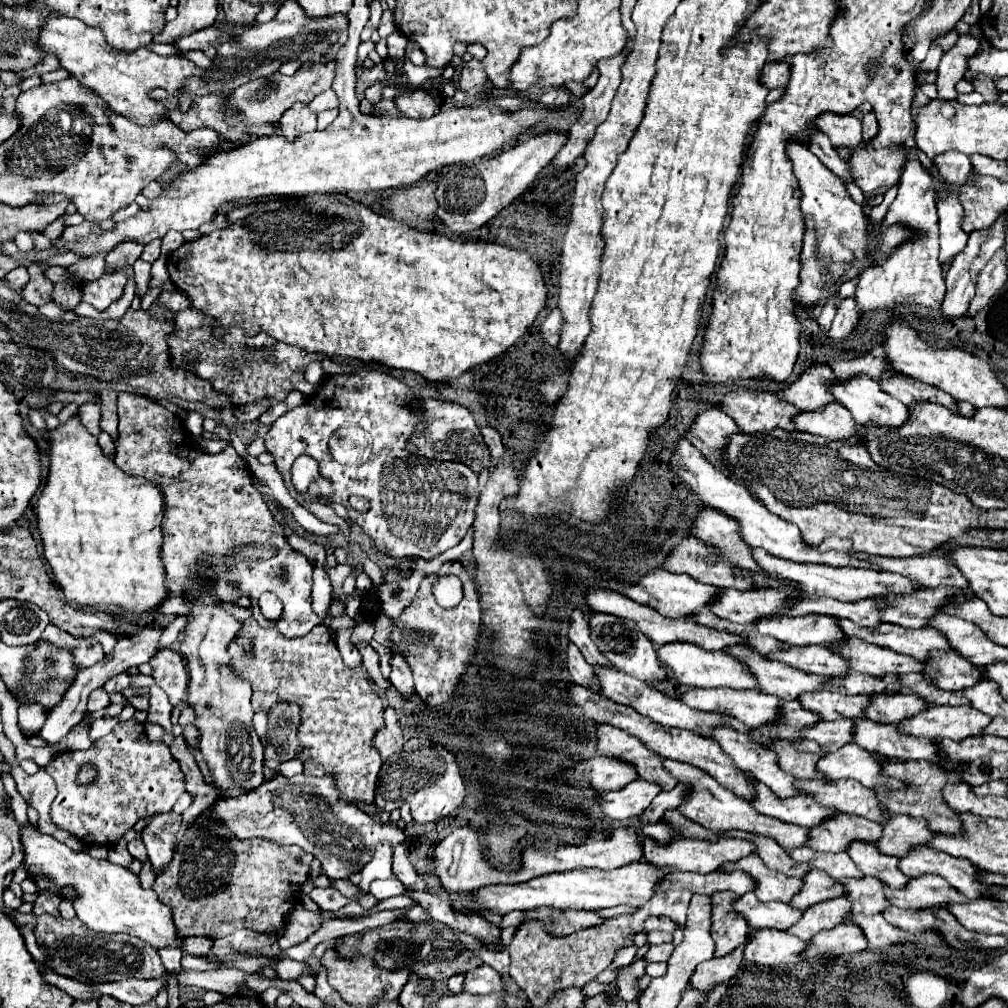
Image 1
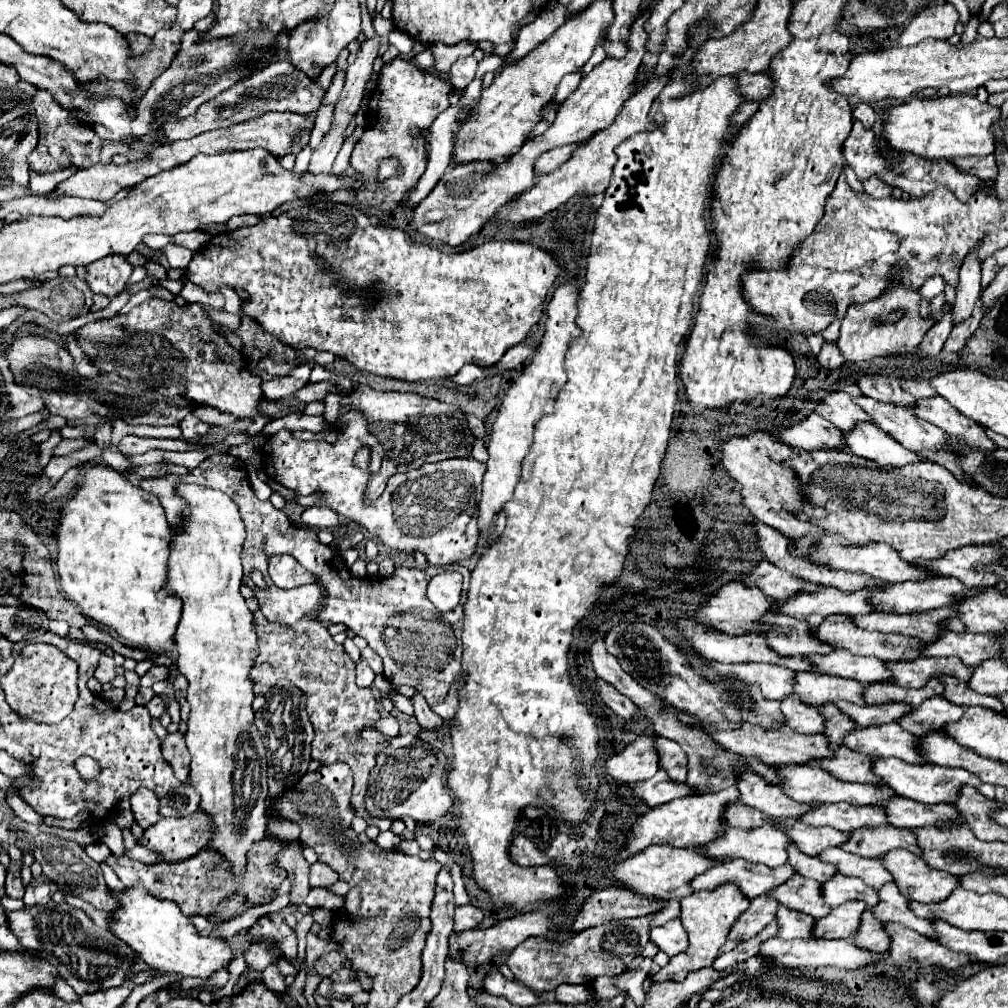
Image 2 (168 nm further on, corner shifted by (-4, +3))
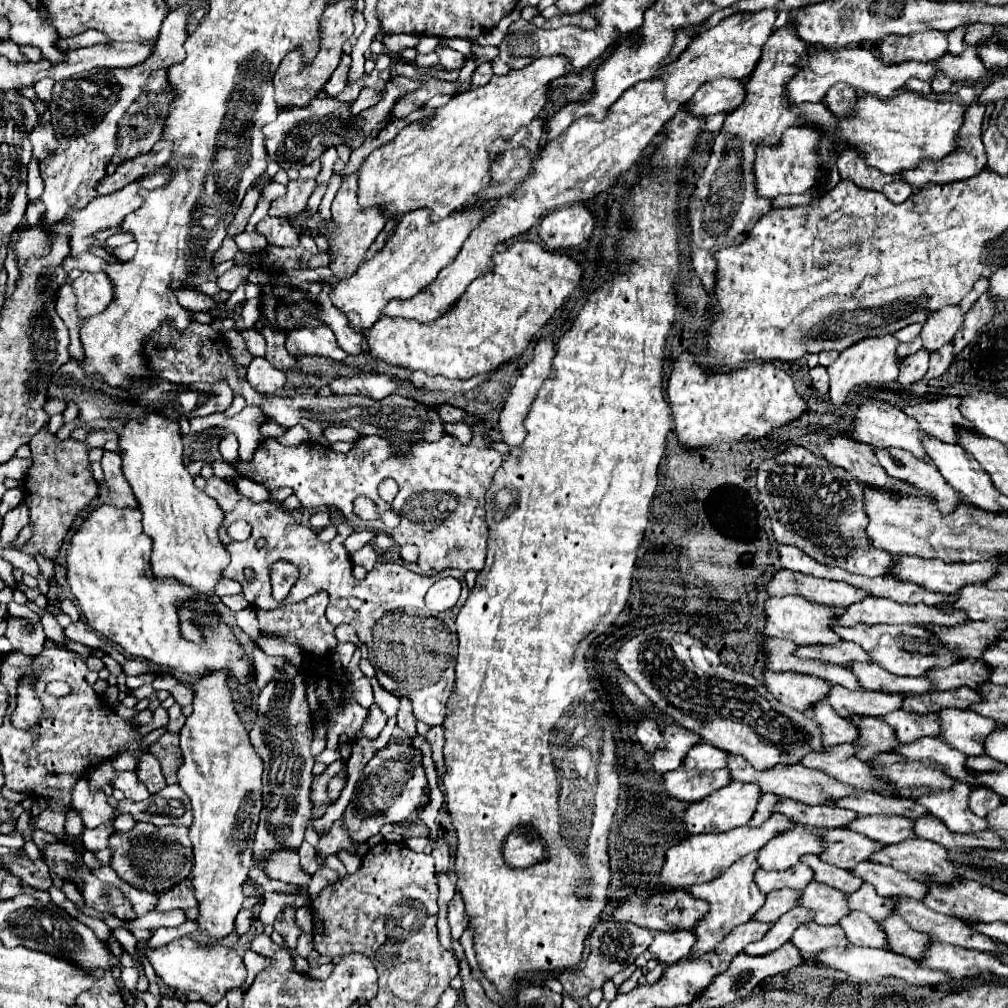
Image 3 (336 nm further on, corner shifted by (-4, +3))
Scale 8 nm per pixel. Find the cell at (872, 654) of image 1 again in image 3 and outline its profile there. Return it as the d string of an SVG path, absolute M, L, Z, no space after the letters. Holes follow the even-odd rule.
M962 660L944 670L932 670L928 674L936 690L956 690L960 686L968 686L978 690L982 682L990 682L990 668L978 660Z

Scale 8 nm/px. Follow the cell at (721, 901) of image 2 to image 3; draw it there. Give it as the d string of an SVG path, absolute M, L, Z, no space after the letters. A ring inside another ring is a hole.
M750 852L746 856L742 856L740 860L736 860L728 870L724 870L716 880L706 882L702 886L692 886L690 894L694 898L706 900L710 904L710 912L708 916L702 920L702 924L696 928L696 936L698 942L692 950L692 954L704 954L716 948L718 942L722 942L722 938L726 938L726 934L730 934L738 924L744 924L748 920L754 918L754 914L762 908L762 902L766 900L766 894L762 894L754 882L754 872L760 868L758 860L756 860L756 852Z

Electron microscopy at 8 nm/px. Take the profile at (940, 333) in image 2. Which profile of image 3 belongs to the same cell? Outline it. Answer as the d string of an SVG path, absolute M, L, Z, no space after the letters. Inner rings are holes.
M920 350L900 362L900 374L898 374L900 390L910 390L912 384L922 380L922 376L928 370L928 360L930 360L930 354L926 350Z

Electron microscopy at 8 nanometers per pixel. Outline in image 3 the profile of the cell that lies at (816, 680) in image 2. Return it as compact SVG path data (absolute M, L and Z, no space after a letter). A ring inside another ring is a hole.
M832 686L828 702L840 716L872 716L882 718L898 710L904 702L902 694L882 694L870 690L848 690L842 686Z

